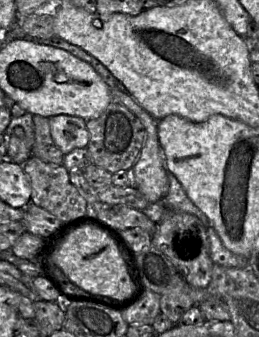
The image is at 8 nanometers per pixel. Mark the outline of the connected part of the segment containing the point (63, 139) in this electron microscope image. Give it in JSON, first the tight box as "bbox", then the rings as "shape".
{"bbox":[49,114,89,155],"shape":[[[63,114],[49,119],[52,139],[64,155],[76,148],[87,148],[89,131],[85,119]]]}

